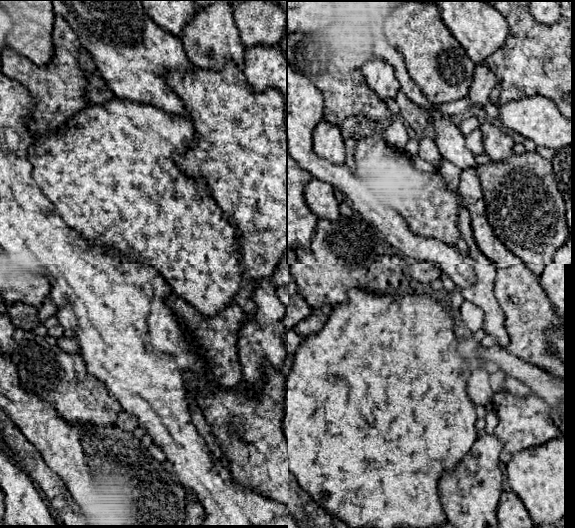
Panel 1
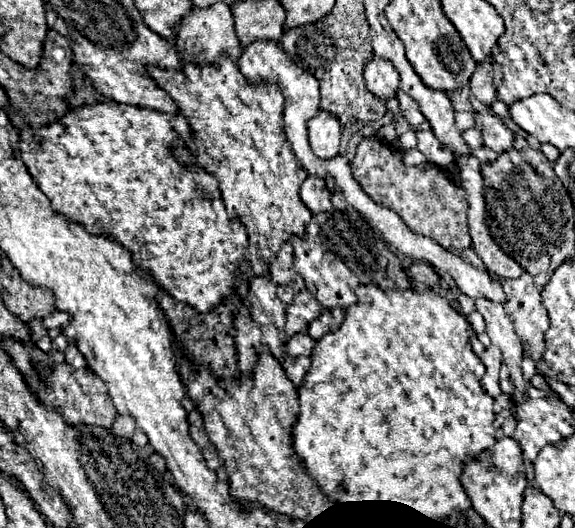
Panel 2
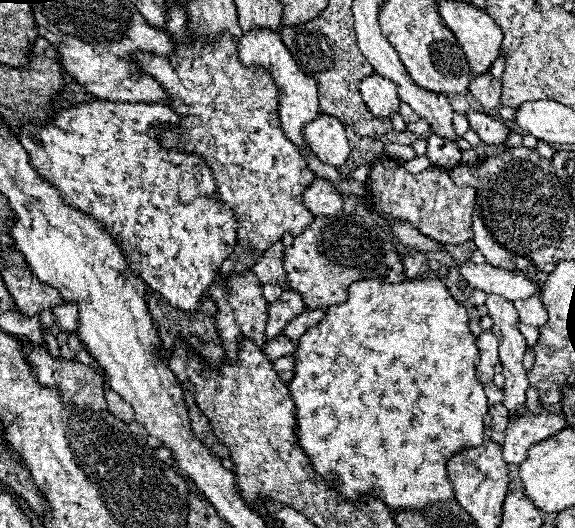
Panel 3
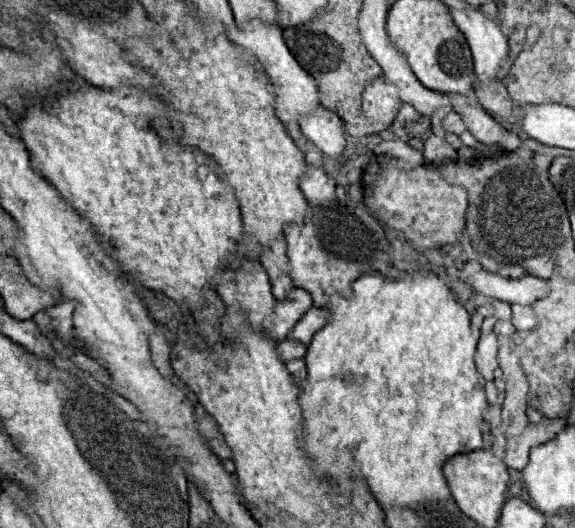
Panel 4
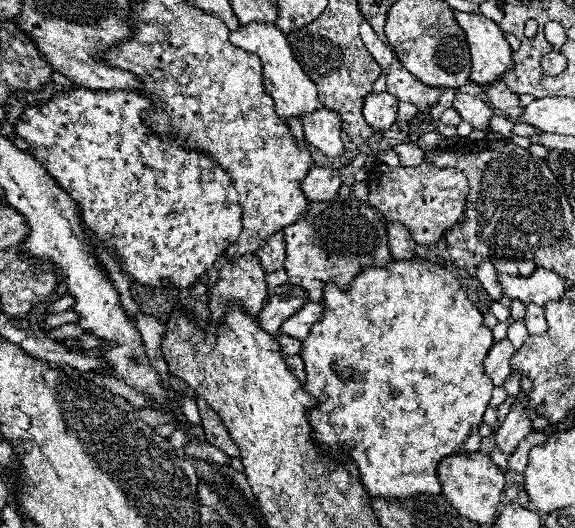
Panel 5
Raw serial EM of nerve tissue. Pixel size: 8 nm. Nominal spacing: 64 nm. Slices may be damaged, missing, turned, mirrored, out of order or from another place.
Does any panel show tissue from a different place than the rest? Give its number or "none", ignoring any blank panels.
none

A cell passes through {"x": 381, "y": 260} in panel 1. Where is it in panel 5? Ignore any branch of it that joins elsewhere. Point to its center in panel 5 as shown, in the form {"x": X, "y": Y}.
{"x": 337, "y": 239}

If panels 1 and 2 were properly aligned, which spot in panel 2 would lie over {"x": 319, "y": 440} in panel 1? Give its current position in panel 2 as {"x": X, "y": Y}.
{"x": 338, "y": 446}

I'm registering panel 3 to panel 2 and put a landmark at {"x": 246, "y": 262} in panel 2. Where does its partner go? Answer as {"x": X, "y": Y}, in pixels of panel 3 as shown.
{"x": 234, "y": 264}

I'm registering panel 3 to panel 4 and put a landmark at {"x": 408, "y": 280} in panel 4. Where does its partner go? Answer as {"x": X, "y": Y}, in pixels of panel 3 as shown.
{"x": 406, "y": 281}

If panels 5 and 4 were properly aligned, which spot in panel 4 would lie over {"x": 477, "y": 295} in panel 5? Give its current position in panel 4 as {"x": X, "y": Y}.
{"x": 467, "y": 297}

